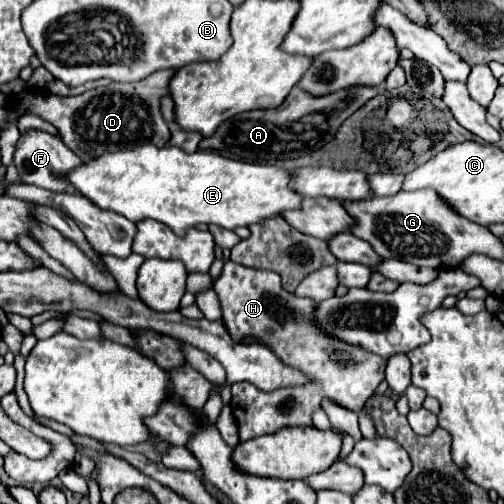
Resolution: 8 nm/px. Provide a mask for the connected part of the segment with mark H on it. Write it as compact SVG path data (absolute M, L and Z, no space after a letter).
M226 261L222 275L214 281L214 291L218 293L222 321L232 341L242 343L246 337L254 337L280 357L286 367L298 369L308 377L306 385L274 391L262 391L248 381L234 383L230 407L240 441L272 435L284 427L312 427L312 413L322 409L324 399L358 411L384 379L386 359L322 331L316 323L316 301L286 291L278 273Z

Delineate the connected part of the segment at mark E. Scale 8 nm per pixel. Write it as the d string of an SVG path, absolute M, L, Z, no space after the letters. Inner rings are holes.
M142 145L120 153L104 153L102 157L92 159L92 163L84 163L72 169L66 179L100 209L120 213L134 223L150 217L168 225L178 235L200 223L214 223L224 229L248 227L254 223L262 223L264 219L276 217L288 209L300 209L302 205L302 197L290 189L292 173L286 169L274 165L234 161L214 151L184 153L178 147L156 149L154 145Z

